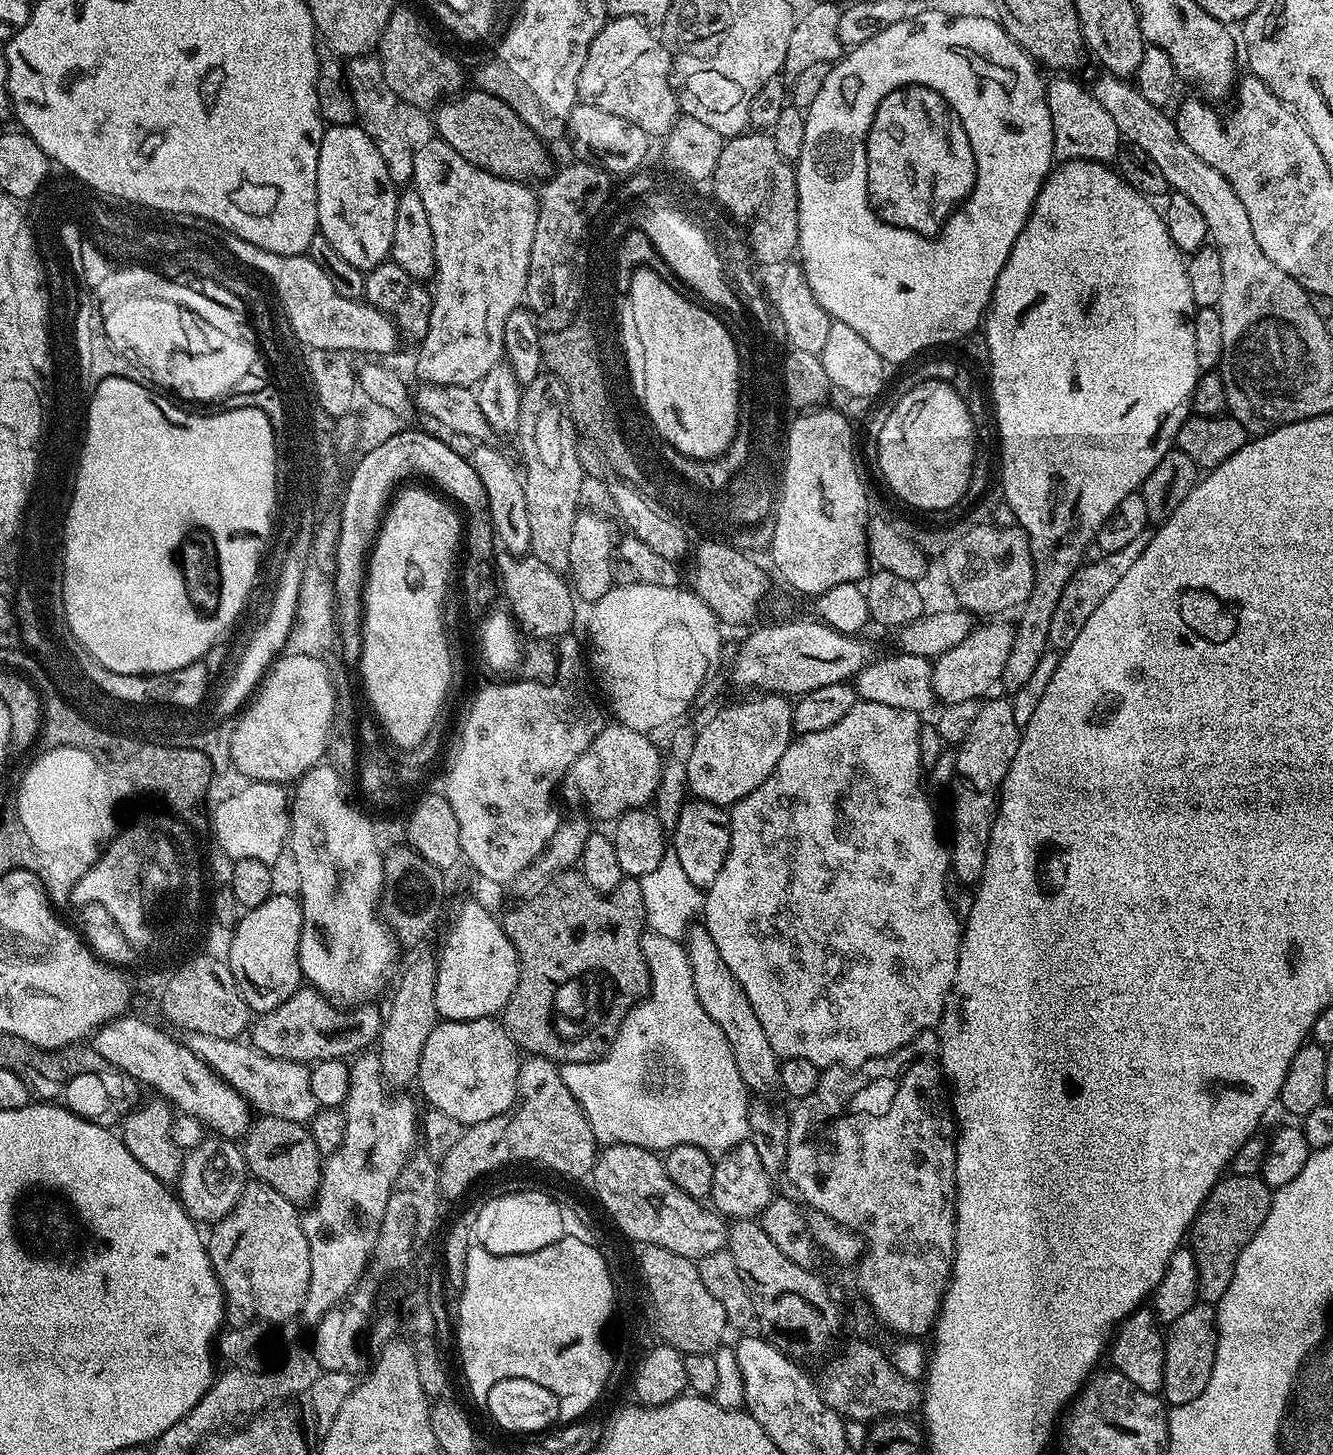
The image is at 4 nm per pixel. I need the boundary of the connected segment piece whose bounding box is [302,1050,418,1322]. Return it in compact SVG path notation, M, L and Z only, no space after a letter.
M368 1050L363 1055L364 1094L356 1092L356 1072L350 1067L350 1090L342 1105L346 1118L346 1138L342 1138L342 1146L338 1146L336 1153L323 1161L320 1189L302 1216L302 1230L310 1246L310 1286L304 1299L302 1316L315 1322L323 1321L325 1315L331 1313L363 1278L395 1179L418 1148L418 1108L416 1112L415 1102L408 1096L391 1096L377 1053Z

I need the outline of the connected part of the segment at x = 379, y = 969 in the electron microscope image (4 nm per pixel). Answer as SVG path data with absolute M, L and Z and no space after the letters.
M321 762L312 768L305 776L301 776L295 781L293 791L290 796L290 819L288 822L288 839L287 847L292 852L292 860L296 863L296 876L300 879L300 892L298 891L298 899L300 901L300 909L302 910L302 934L300 935L300 970L303 979L307 981L311 987L317 988L325 998L332 1001L333 1004L344 1010L351 1010L361 1004L371 1004L378 1000L378 996L384 992L384 987L391 985L394 980L392 971L396 968L396 957L398 950L392 947L392 939L384 933L384 928L377 924L376 916L373 916L372 903L376 900L377 885L380 882L380 865L377 859L376 845L373 843L372 831L368 823L362 818L359 807L354 803L351 804L349 793L342 790L341 779L337 779L336 772L329 771L325 762Z

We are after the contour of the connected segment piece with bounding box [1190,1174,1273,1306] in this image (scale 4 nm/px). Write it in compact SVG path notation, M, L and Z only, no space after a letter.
M1228 1174L1212 1187L1190 1229L1190 1247L1198 1266L1198 1297L1203 1303L1215 1306L1219 1304L1222 1294L1226 1294L1242 1250L1254 1234L1258 1234L1262 1222L1266 1222L1266 1214L1270 1214L1272 1193L1273 1189L1259 1175Z

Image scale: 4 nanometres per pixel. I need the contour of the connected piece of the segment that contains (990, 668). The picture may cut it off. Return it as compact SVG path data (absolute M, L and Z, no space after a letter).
M984 622L973 627L971 634L962 638L958 646L946 650L935 657L932 665L932 689L936 691L936 699L941 705L956 704L967 699L979 699L989 695L995 684L1001 683L1006 666L1006 658L1010 658L1010 646L1014 646L1015 627L1000 622Z

